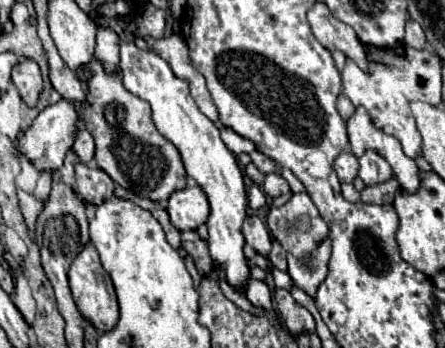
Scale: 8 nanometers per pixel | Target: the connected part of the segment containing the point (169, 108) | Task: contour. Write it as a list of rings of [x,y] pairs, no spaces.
[[[124,37],[120,49],[120,67],[124,73],[124,87],[146,99],[152,105],[152,117],[162,135],[170,139],[184,161],[186,173],[202,187],[210,203],[208,215],[208,249],[216,263],[216,269],[228,279],[230,285],[244,291],[244,281],[248,277],[246,257],[242,253],[244,237],[242,237],[242,221],[246,217],[246,189],[244,189],[244,175],[238,167],[234,153],[224,145],[218,127],[196,107],[194,99],[190,97],[190,83],[182,77],[176,77],[172,67],[156,53],[138,49],[134,39]]]

